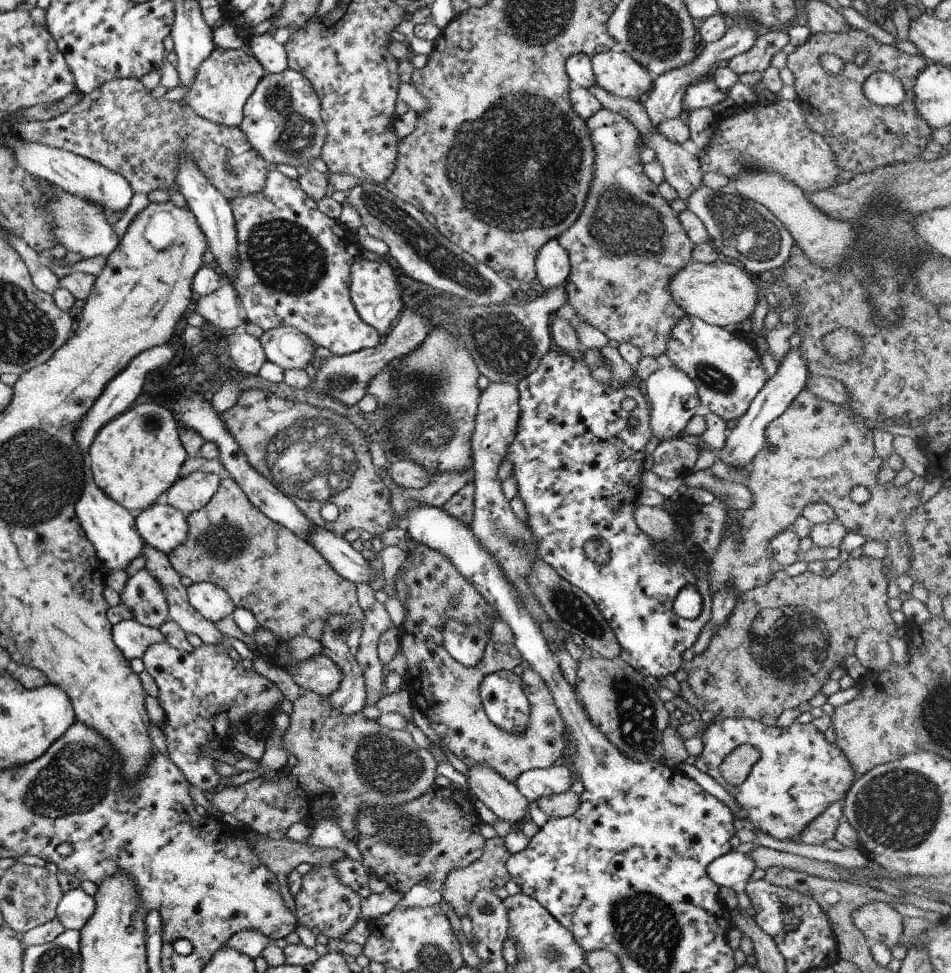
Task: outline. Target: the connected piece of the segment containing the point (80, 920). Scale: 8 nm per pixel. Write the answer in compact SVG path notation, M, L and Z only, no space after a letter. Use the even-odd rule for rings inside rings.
M77 887L65 893L57 903L55 914L65 929L79 930L95 910L93 897Z

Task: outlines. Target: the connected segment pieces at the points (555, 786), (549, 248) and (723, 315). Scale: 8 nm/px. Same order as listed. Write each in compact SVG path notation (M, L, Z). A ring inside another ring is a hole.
M561 764L542 769L529 769L522 772L513 784L529 803L541 797L564 793L569 790L573 781L574 775Z
M549 239L538 248L534 269L537 280L544 289L565 282L570 271L567 251L557 239Z
M720 256L710 263L690 260L668 280L666 286L673 302L684 310L685 315L700 318L718 327L733 328L747 317L750 318L759 294L757 281L739 264Z

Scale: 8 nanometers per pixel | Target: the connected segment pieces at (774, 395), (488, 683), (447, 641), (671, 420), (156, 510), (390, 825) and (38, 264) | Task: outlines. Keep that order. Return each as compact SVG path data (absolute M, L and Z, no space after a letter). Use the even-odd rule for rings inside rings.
M801 346L791 347L780 360L777 372L768 377L763 388L753 397L747 410L738 418L735 427L726 435L723 447L721 449L711 449L705 445L705 448L698 454L697 460L693 465L693 471L709 470L715 461L721 461L734 469L749 470L752 458L757 451L765 444L765 427L774 418L777 418L789 403L795 398L801 389L806 386L806 380L809 378L809 372L806 369L806 360L801 356Z
M513 670L497 671L485 675L478 688L486 717L511 734L522 733L529 720L529 703L521 682Z
M446 619L442 625L441 644L457 662L472 667L481 660L486 643L490 638L490 628L483 623L469 625Z
M663 361L659 369L642 381L641 386L650 410L649 426L652 436L660 441L669 441L682 435L686 422L695 415L700 404L693 382L682 370Z
M163 501L135 514L134 525L143 543L167 554L184 541L186 515Z
M433 785L420 797L398 804L390 811L380 806L363 806L354 819L354 827L358 830L355 844L362 856L362 866L367 870L371 868L389 887L406 893L413 885L421 883L431 890L439 891L449 871L465 868L481 856L484 838L479 833L480 823L471 796L454 787Z
M2 229L2 233L6 236L8 243L20 254L22 261L28 268L28 273L34 287L41 292L52 295L60 286L59 279L44 266L44 261L37 258L37 253L29 248L21 239L10 235L8 231Z

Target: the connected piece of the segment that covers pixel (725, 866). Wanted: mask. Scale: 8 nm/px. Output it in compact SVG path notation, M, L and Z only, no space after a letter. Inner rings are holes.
M726 852L714 858L707 866L707 876L719 887L733 888L749 878L754 870L753 861L745 853Z

